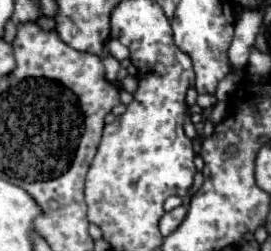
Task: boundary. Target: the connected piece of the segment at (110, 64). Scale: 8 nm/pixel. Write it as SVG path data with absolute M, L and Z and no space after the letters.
M103 58L105 62L105 72L107 72L107 78L111 84L117 84L119 78L117 78L117 70L121 68L121 64L115 60L115 58Z

